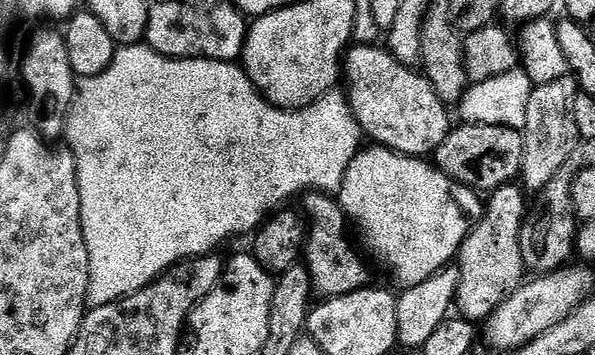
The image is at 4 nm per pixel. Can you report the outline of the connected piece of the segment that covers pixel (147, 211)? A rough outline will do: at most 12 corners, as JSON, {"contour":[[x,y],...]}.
{"contour":[[147,43],[79,81],[88,304],[255,233],[362,147]]}

